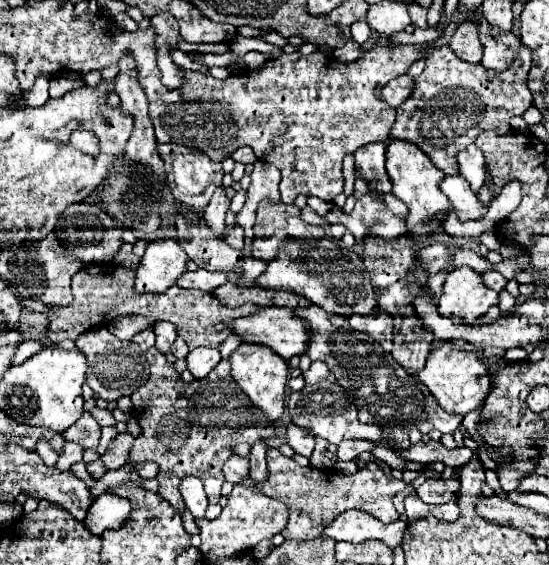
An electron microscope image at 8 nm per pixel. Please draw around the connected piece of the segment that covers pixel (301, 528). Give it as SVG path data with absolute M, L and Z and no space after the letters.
M268 448L268 472L270 476L264 484L254 484L250 476L246 476L242 484L252 484L258 492L264 492L266 496L274 496L276 500L282 500L286 504L286 508L290 510L290 518L288 518L288 526L282 530L282 536L288 540L318 538L322 530L328 524L332 524L332 520L338 514L350 508L362 510L384 524L396 522L400 516L392 504L392 494L396 494L398 490L396 478L384 474L382 468L374 462L370 462L366 468L358 470L352 476L344 476L336 470L318 470L314 466L298 466L292 458L282 456L280 450Z

